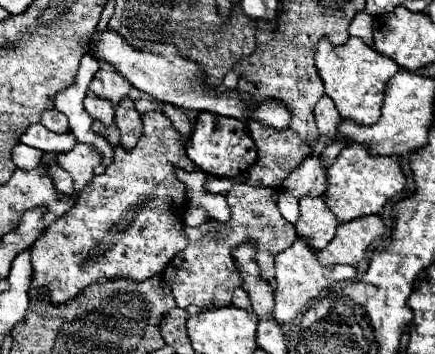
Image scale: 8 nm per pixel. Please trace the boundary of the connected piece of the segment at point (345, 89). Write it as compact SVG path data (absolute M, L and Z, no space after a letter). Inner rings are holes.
M349 37L345 45L333 47L327 39L321 39L315 51L315 65L325 83L325 93L333 99L343 119L351 119L359 125L373 125L381 115L383 89L387 81L399 71L399 65L389 57L379 55L357 37Z

